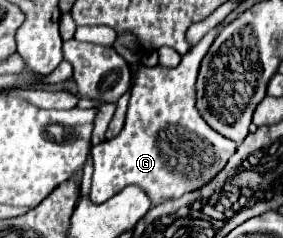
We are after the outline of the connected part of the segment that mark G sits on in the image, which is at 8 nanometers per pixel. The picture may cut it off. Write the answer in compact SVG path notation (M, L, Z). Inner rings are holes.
M211 29L173 69L137 65L135 83L131 87L131 99L127 119L121 133L109 141L93 145L93 179L89 199L103 203L127 185L141 187L151 207L157 207L169 199L183 197L185 191L201 189L213 181L213 175L225 169L229 157L235 153L237 143L217 135L195 109L195 79L199 63L211 47L217 29Z

